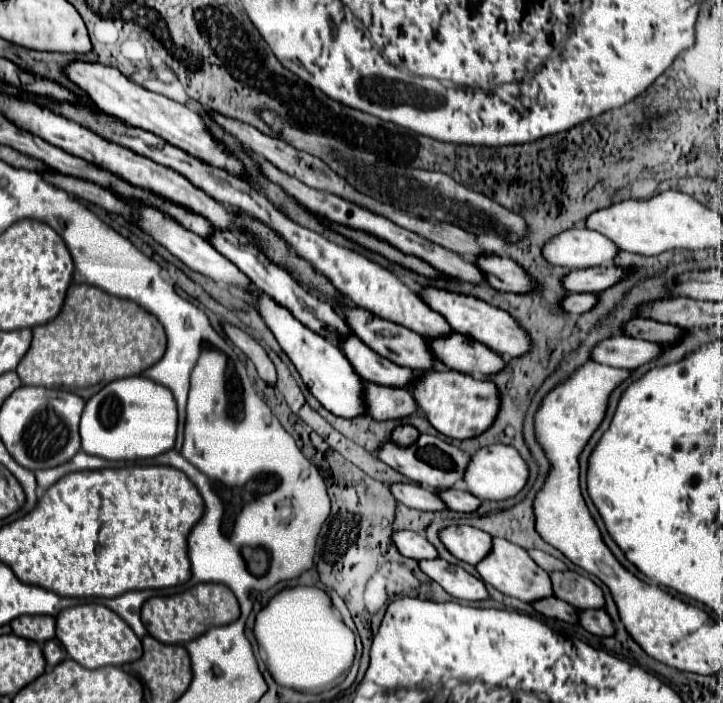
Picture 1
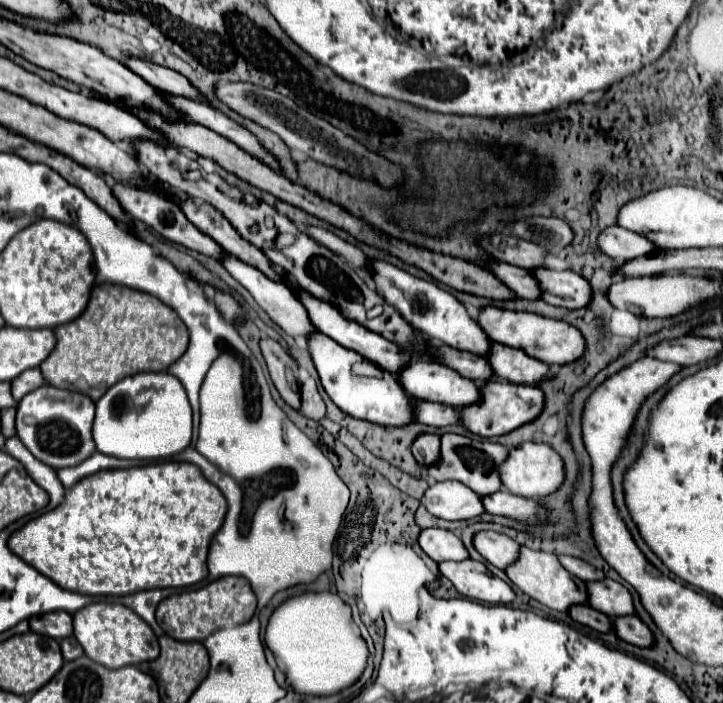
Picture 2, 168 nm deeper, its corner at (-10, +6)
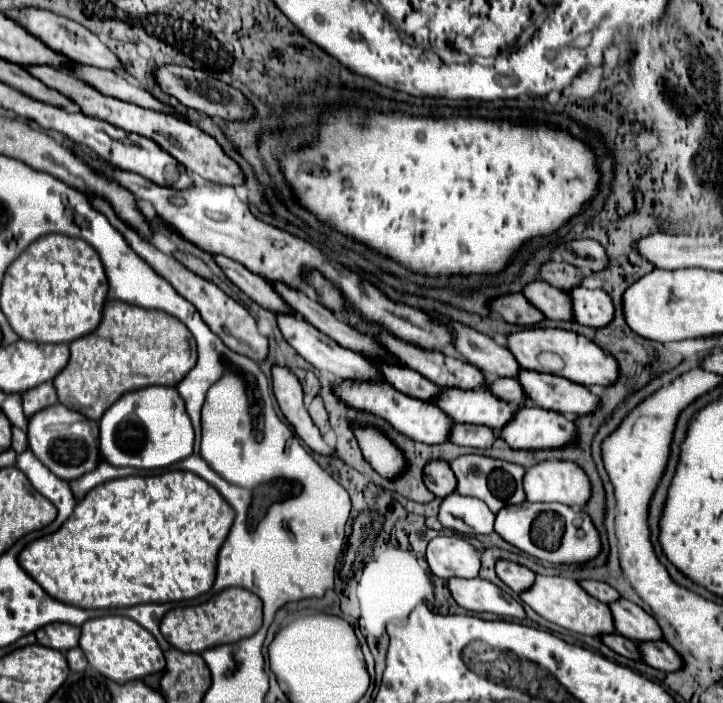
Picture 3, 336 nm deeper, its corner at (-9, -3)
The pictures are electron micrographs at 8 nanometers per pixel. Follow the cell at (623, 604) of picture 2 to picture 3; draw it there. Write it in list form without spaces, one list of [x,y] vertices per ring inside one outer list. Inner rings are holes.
[[[622,598],[618,600],[618,604],[610,604],[610,610],[612,610],[614,626],[618,634],[638,644],[662,640],[662,630],[658,622],[648,612],[644,612],[640,606]]]

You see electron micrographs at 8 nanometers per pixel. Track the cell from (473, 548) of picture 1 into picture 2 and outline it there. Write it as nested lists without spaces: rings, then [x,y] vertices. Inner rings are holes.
[[[479,531],[473,535],[475,549],[495,567],[505,569],[519,555],[519,543],[495,531]]]

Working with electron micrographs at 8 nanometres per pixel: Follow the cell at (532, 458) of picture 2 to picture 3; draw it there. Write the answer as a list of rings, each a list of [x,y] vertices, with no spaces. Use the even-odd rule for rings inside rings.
[[[546,460],[526,470],[526,498],[530,502],[562,502],[572,508],[584,508],[592,496],[592,484],[586,472],[574,462]]]

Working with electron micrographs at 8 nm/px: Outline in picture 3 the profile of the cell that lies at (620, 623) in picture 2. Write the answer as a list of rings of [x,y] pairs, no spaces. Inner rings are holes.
[[[664,640],[644,642],[644,644],[640,644],[640,652],[642,652],[642,660],[646,664],[650,664],[652,668],[662,670],[662,672],[676,672],[684,666],[680,654],[674,652],[674,648]]]

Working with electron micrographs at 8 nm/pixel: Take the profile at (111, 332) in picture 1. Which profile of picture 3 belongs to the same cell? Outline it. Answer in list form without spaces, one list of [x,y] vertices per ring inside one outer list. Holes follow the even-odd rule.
[[[120,300],[106,302],[100,326],[92,334],[74,340],[70,344],[70,352],[70,364],[54,378],[58,400],[64,406],[86,414],[90,416],[90,420],[96,422],[126,392],[140,390],[146,386],[176,386],[196,366],[198,358],[196,342],[190,330],[178,318],[160,310],[144,310],[140,306],[132,306]]]

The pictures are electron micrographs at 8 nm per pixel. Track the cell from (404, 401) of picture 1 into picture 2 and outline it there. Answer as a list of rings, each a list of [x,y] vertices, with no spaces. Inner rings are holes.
[[[415,399],[413,417],[415,417],[415,421],[433,425],[433,427],[445,427],[445,425],[459,423],[457,409],[449,407],[447,403],[431,403],[431,401],[423,401],[423,399]]]

